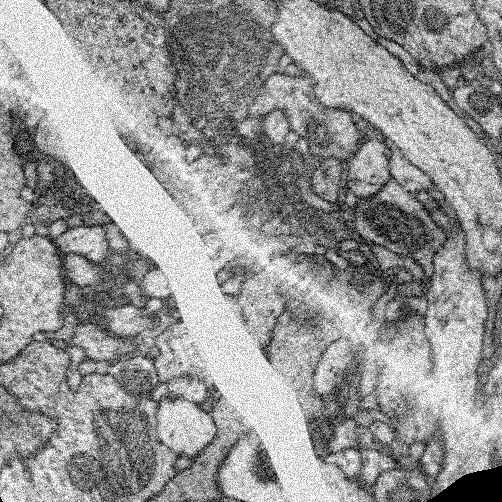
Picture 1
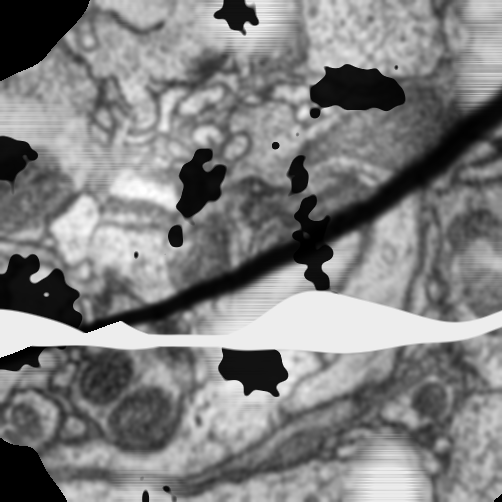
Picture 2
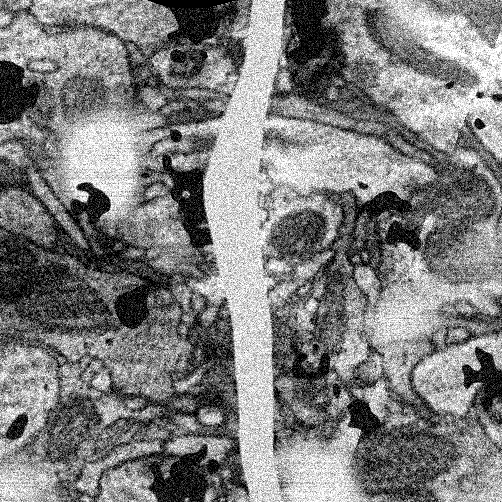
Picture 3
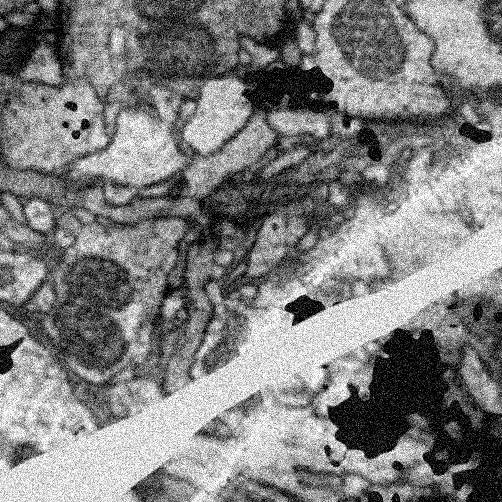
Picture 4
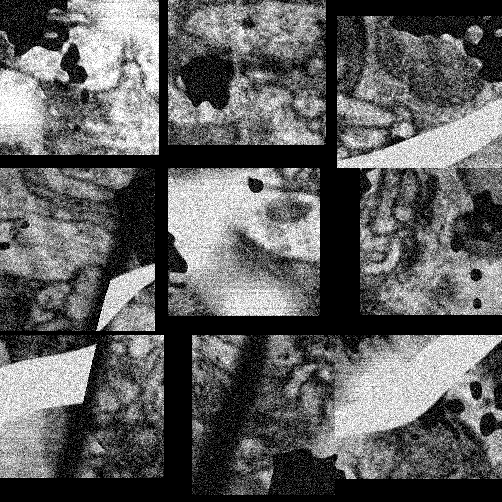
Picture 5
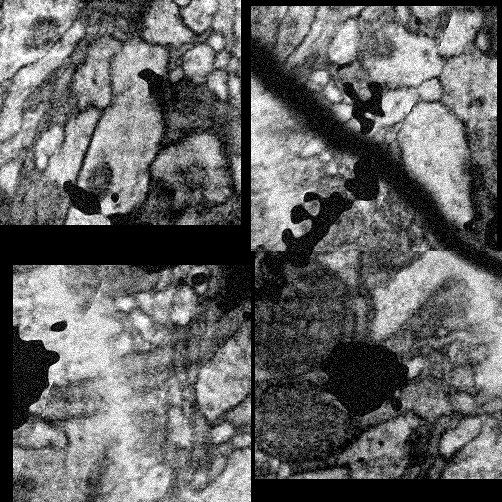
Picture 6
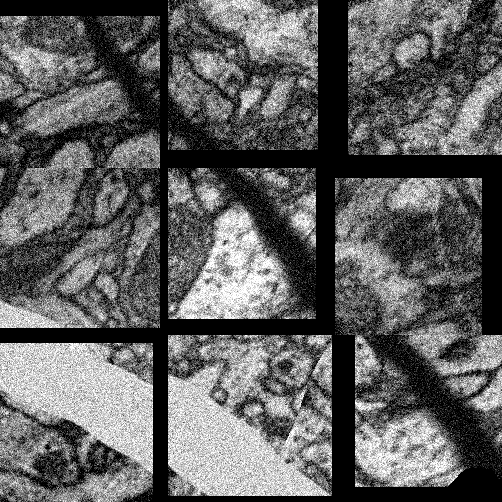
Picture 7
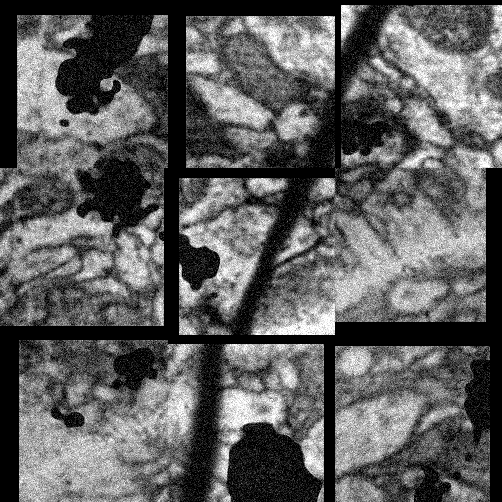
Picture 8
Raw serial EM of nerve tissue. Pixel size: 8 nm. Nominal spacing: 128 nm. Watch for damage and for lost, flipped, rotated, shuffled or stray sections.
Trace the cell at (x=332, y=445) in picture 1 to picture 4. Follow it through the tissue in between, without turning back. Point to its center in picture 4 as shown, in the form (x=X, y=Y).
(x=115, y=193)

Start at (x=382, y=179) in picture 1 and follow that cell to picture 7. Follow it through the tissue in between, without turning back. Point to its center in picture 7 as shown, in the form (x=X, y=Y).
(x=293, y=367)

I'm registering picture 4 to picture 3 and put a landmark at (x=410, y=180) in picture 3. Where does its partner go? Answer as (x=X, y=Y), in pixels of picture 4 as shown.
(x=113, y=385)

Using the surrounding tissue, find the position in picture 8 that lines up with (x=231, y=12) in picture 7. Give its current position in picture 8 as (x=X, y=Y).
(x=137, y=465)

